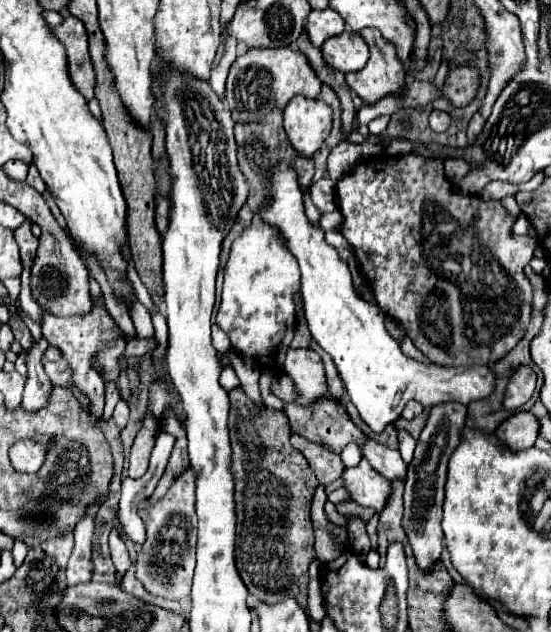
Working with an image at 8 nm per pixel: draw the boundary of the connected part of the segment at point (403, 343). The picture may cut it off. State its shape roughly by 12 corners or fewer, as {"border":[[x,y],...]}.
{"border":[[408,336],[400,340],[400,348],[408,358],[428,362]]}

